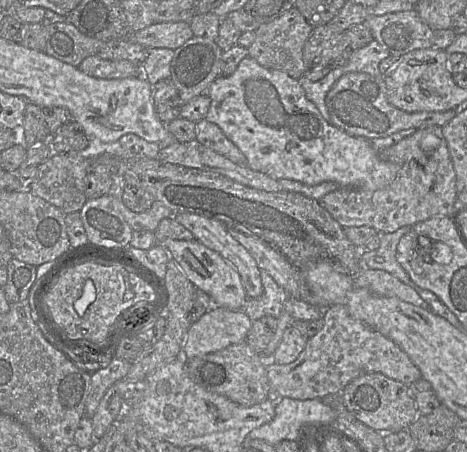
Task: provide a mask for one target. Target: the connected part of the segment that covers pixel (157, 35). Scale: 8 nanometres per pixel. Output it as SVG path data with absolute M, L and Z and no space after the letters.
M162 22L153 23L135 32L128 40L132 40L148 49L168 48L176 50L193 36L188 22Z

